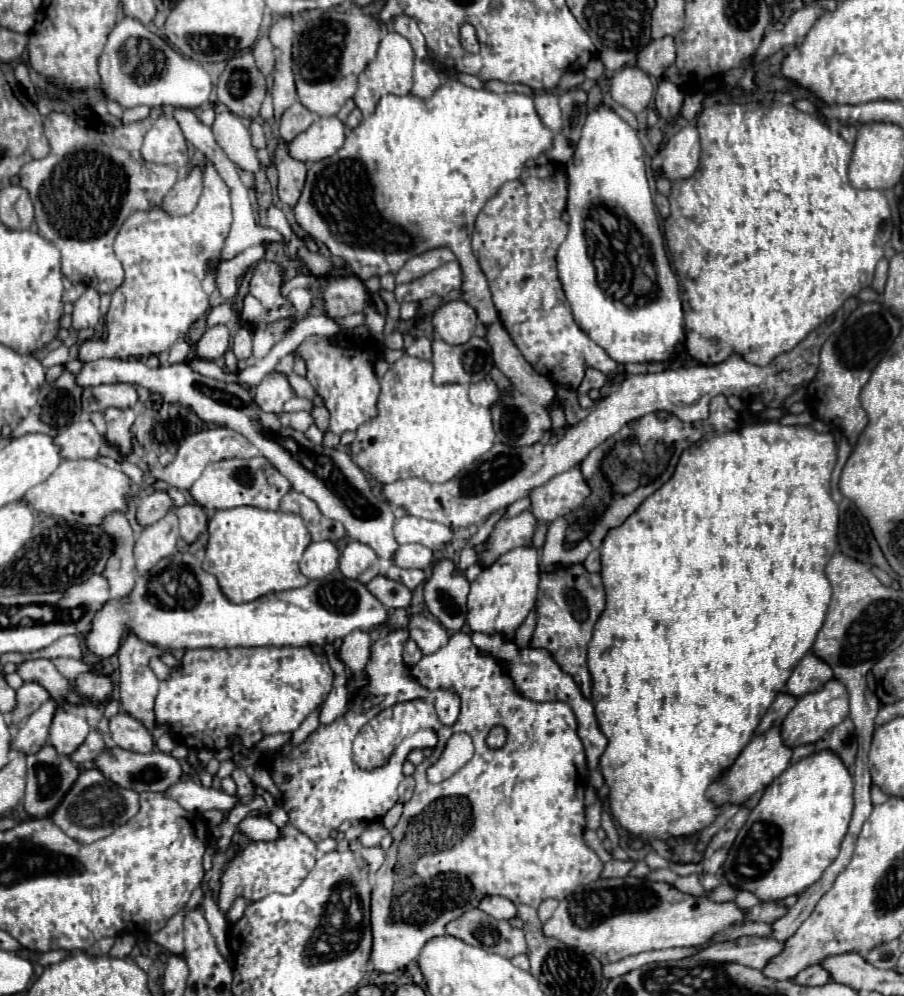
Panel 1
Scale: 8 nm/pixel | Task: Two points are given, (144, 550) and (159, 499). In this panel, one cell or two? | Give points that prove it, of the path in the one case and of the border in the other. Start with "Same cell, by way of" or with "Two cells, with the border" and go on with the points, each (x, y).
Two cells, with the border (137, 501), (136, 522), (143, 527), (155, 524), (171, 509), (175, 509)

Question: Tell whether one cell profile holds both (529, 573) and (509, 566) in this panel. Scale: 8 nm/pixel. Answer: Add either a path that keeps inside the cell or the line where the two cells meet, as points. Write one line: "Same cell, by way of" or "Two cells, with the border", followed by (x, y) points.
Same cell, by way of (519, 566)

